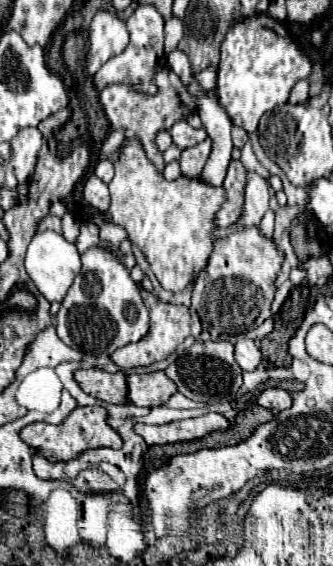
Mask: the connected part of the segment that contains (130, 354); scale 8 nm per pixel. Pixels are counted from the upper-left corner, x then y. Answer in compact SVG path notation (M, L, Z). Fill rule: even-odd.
M142 293L142 299L144 299L144 305L150 311L150 331L140 341L130 343L130 345L124 345L124 347L116 349L110 355L110 359L120 369L132 369L132 367L142 367L142 365L152 365L156 361L162 361L170 353L174 353L176 347L190 335L190 313L188 313L188 307L162 303L154 293Z

